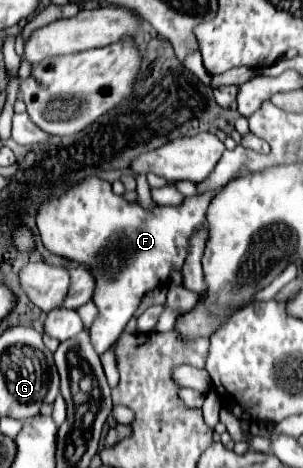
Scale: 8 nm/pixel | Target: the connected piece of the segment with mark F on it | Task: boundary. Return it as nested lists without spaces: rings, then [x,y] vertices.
[[[89,177],[77,189],[69,189],[65,197],[53,197],[53,201],[45,199],[41,203],[37,227],[43,245],[63,259],[89,265],[97,277],[93,303],[99,307],[99,317],[89,331],[97,355],[103,355],[117,341],[137,311],[141,297],[149,289],[167,285],[169,271],[183,265],[189,233],[205,221],[205,211],[221,189],[209,189],[199,197],[189,197],[179,207],[155,207],[149,213],[139,203],[115,195],[109,181]]]

